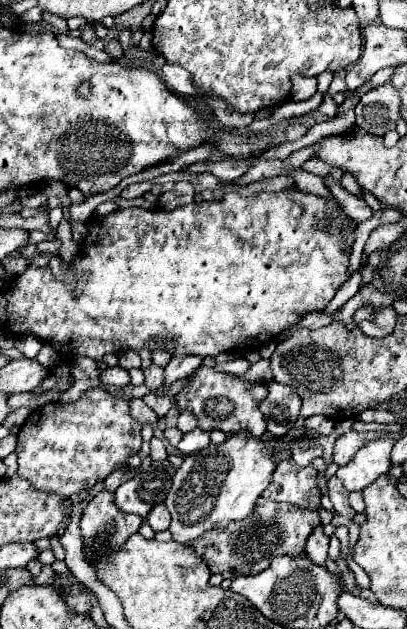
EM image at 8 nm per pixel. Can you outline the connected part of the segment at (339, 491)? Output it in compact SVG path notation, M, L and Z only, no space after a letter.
M331 477L329 483L327 483L327 487L329 487L329 499L331 499L331 503L333 503L333 509L335 509L339 515L343 515L343 517L347 517L347 519L351 521L357 513L355 513L355 509L351 509L349 501L347 501L349 491L345 491L343 483L341 483L337 477Z

